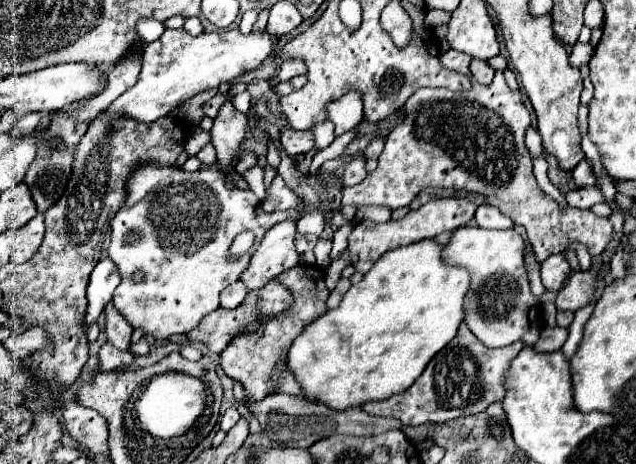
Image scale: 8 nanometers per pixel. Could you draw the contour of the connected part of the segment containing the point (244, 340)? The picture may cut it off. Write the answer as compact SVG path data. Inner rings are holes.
M310 265L292 267L290 271L280 273L280 281L292 291L294 305L288 311L280 313L278 317L264 319L260 325L256 323L252 333L242 333L240 337L236 337L220 355L222 369L228 373L228 377L244 385L250 401L260 401L277 392L300 395L300 397L304 395L292 372L288 368L281 368L280 357L282 357L282 351L290 348L306 325L310 325L314 319L326 313L326 299L330 291L324 285L324 271L320 267L310 267Z

